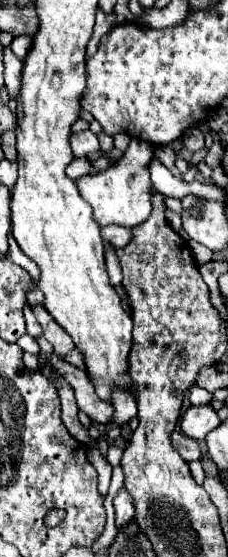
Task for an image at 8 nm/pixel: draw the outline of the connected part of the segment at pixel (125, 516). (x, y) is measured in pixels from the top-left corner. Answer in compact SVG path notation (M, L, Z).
M120 489L120 493L114 497L114 509L116 509L116 527L118 529L126 527L134 519L132 499L124 489Z

